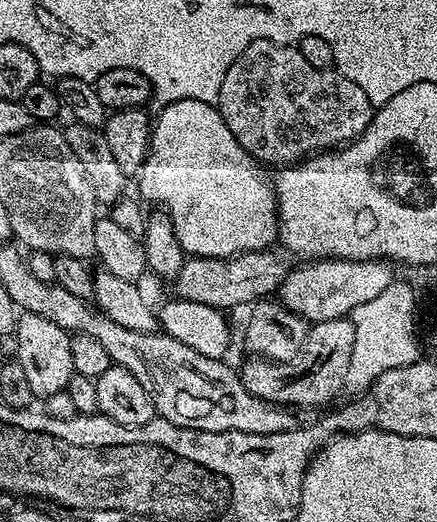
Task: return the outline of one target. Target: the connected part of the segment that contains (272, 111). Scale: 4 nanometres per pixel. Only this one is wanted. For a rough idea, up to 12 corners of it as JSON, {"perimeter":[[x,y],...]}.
{"perimeter":[[255,40],[222,78],[230,134],[264,166],[363,136],[366,90]]}

